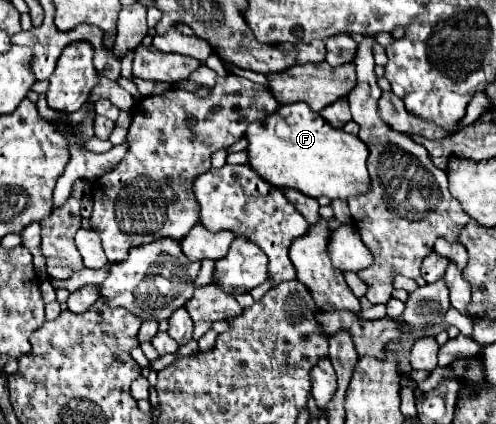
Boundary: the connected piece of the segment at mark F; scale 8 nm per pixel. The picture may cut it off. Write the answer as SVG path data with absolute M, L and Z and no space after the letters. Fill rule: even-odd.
M281 105L267 121L263 121L263 125L259 125L259 121L249 125L245 139L249 141L247 165L277 189L295 189L309 197L325 195L329 199L349 199L371 187L367 145L359 137L323 121L309 105Z

